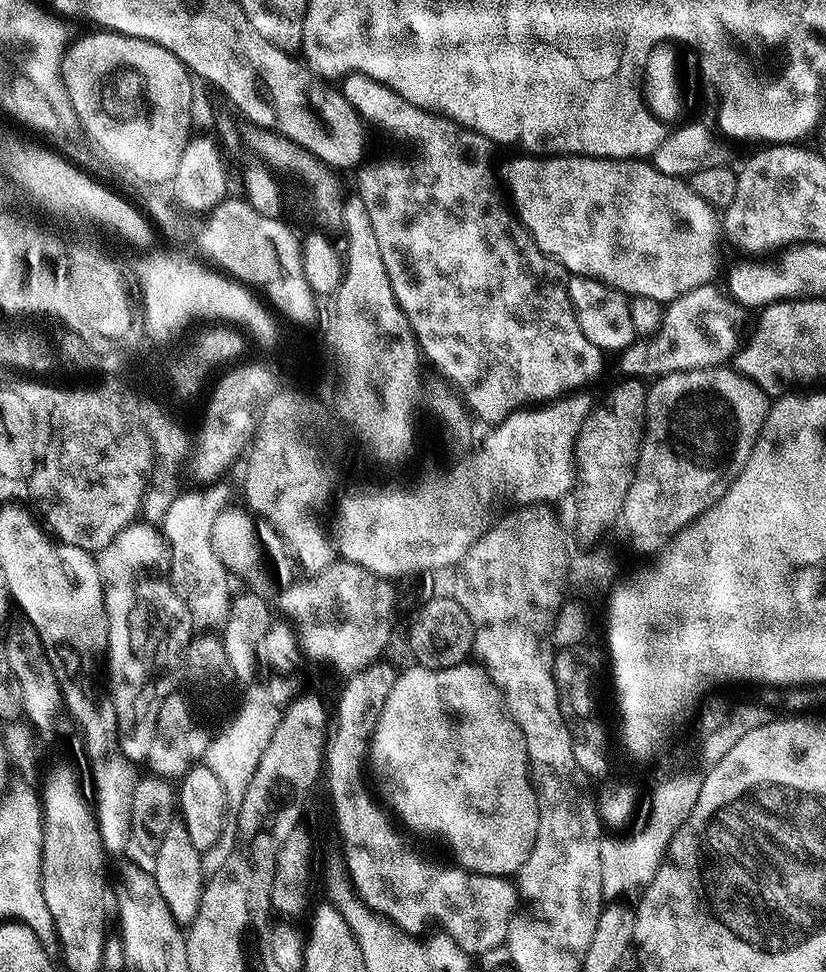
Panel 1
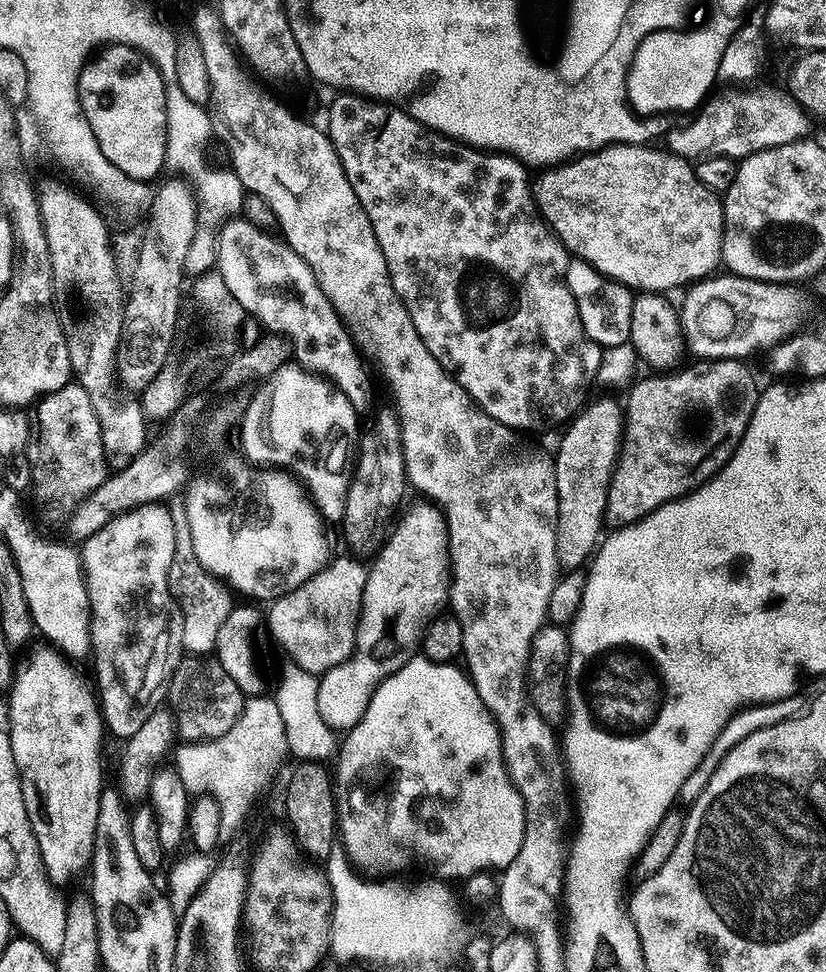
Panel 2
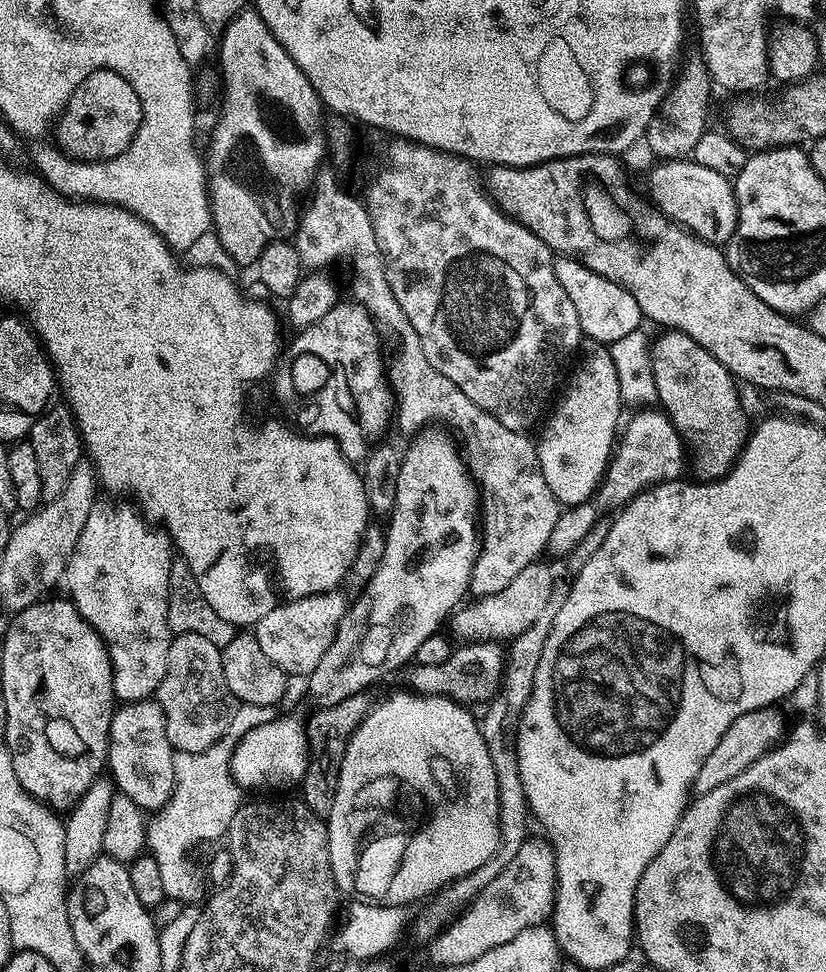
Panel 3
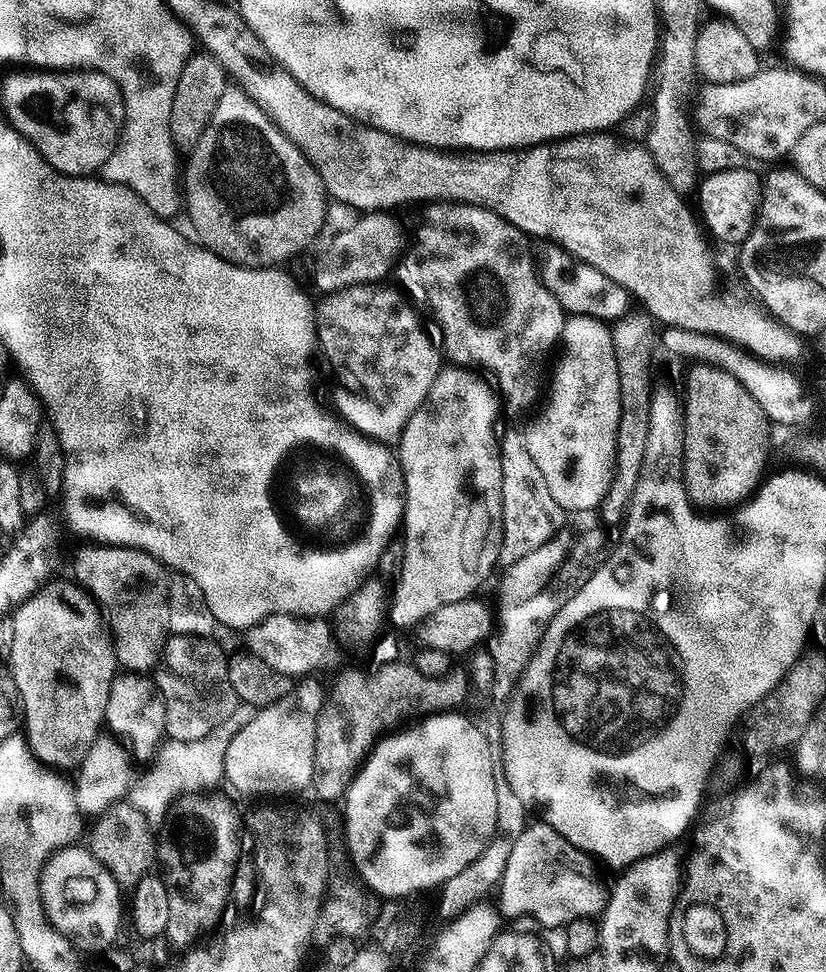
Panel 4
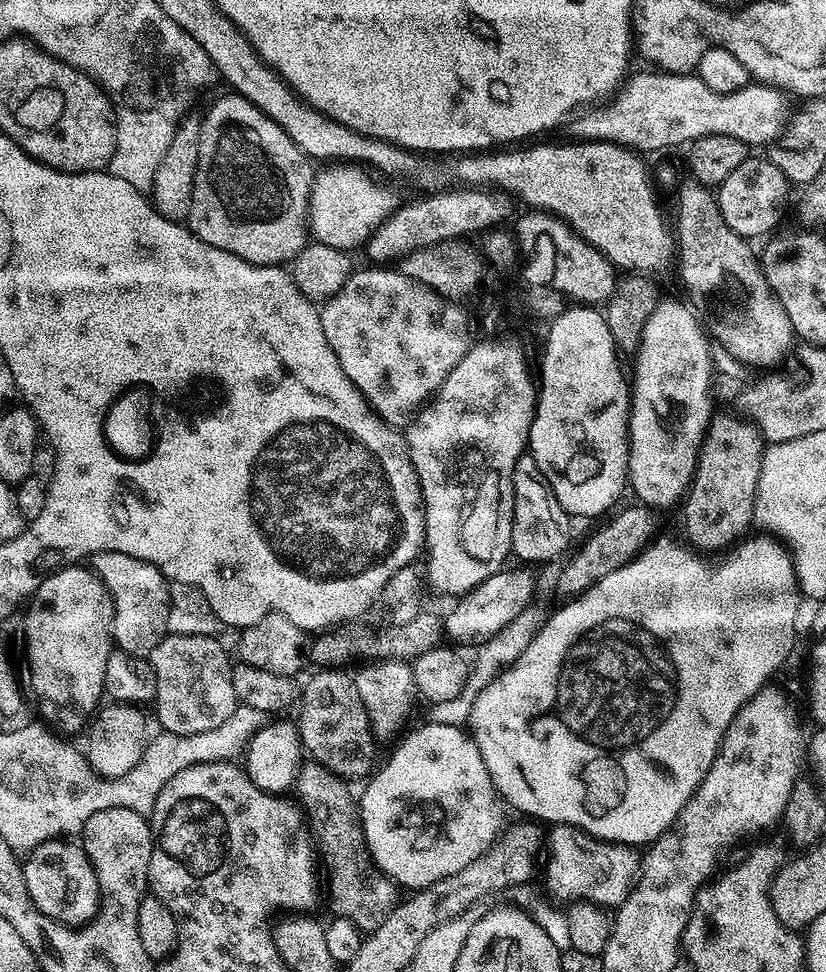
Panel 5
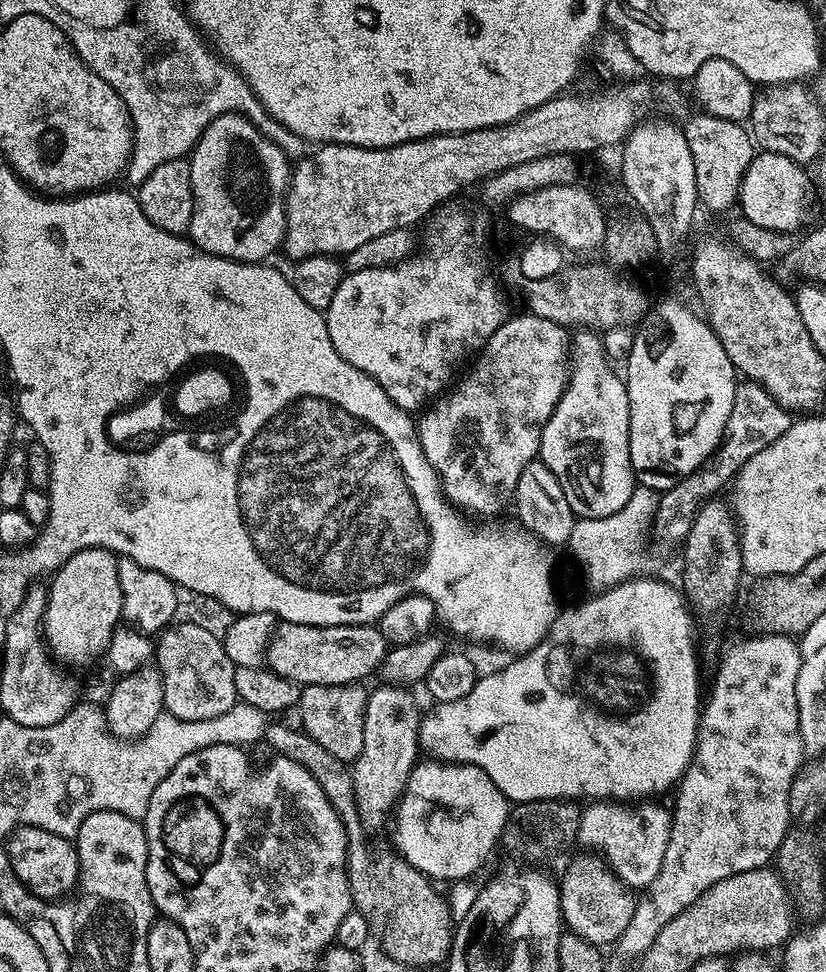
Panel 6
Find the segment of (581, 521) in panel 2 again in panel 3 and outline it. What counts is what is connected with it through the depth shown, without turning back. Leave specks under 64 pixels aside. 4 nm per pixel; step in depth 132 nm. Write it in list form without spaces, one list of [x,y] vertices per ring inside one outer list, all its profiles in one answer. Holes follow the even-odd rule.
[[[547,559],[535,560],[516,575],[514,582],[498,594],[476,602],[473,608],[461,606],[450,617],[450,628],[461,636],[464,642],[511,642],[530,629],[534,623],[545,619],[544,611],[552,600],[552,591],[556,588],[556,568],[547,564]]]

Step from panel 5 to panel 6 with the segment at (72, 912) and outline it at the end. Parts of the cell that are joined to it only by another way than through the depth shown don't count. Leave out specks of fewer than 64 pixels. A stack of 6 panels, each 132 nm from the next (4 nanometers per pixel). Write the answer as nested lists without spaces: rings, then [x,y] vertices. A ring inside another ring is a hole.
[[[21,826],[12,833],[7,844],[6,851],[14,866],[14,874],[28,887],[28,891],[33,892],[40,900],[59,901],[77,887],[80,859],[75,843],[69,837],[59,836],[41,828]]]

